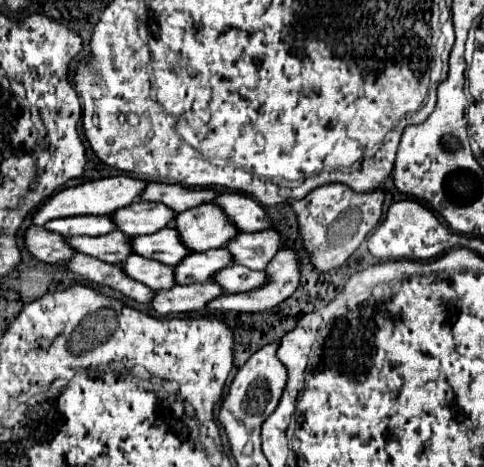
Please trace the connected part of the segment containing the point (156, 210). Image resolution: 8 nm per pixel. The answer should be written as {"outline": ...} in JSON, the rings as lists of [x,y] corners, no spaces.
{"outline":[[[135,201],[133,205],[115,211],[111,217],[123,233],[139,237],[157,233],[159,229],[171,225],[171,217],[175,217],[175,211],[155,201]]]}

